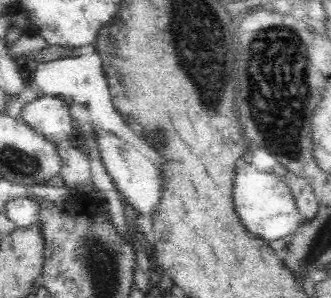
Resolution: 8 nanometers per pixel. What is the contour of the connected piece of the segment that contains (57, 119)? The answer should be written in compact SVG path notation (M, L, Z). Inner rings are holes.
M39 96L24 104L21 112L25 121L35 132L57 145L69 142L74 134L70 106L59 97Z

